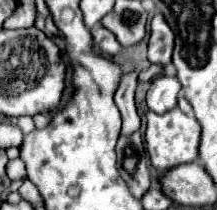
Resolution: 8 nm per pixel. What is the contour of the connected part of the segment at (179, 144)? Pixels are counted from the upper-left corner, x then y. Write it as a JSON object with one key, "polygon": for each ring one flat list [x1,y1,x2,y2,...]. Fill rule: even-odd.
{"polygon":[[173,108,165,114,155,114,155,112,147,112,147,130,145,130,145,144,147,144,147,152,151,158,151,164,155,166,155,170,159,174,165,174,165,170,177,166,177,164,185,164,185,162,193,162,197,158,197,146,199,146,199,122,193,116,183,114,179,108]]}

